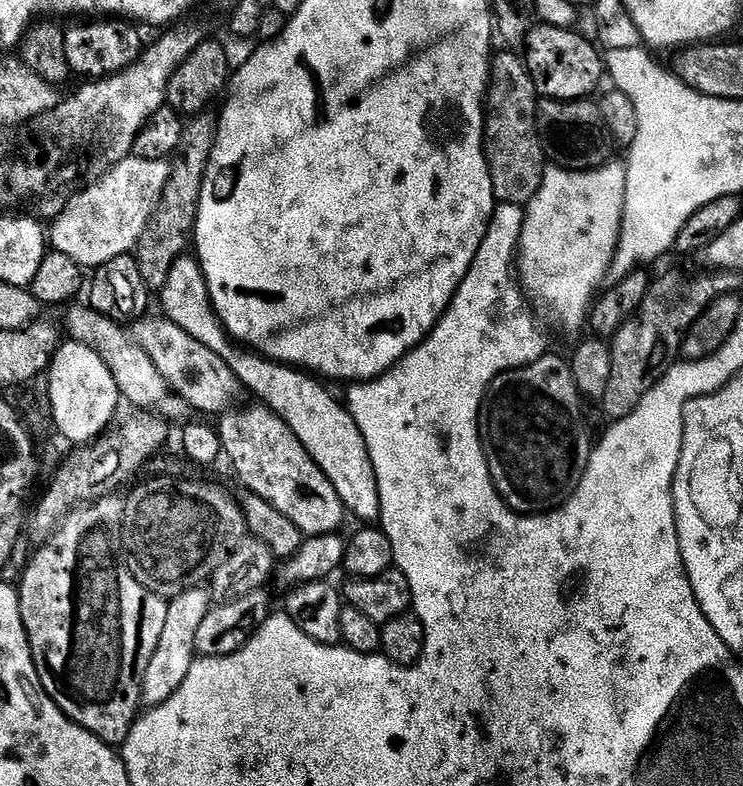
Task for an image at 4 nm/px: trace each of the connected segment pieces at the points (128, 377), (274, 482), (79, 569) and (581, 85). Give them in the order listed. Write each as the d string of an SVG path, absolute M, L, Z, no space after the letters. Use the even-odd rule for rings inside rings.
M77 303L77 308L69 307L67 335L73 341L92 347L109 366L114 376L118 390L123 399L134 402L134 406L147 408L148 411L159 414L169 421L176 420L190 412L189 404L172 391L166 378L159 373L157 366L151 361L150 355L142 346L136 344L129 329L123 323L108 316L103 316L87 303ZM125 328L125 329L124 329ZM169 416L169 417L168 417ZM172 419L172 420L171 420Z
M262 404L246 408L230 408L220 417L216 429L225 457L229 458L239 480L251 494L256 494L274 506L305 537L339 533L346 509L315 460L289 428L286 421Z
M113 494L105 496L99 500L99 507L88 508L87 511L79 512L79 515L70 514L60 525L59 529L43 545L44 548L28 564L28 569L24 572L24 577L18 583L20 594L20 609L22 610L22 622L24 629L28 631L28 641L32 643L32 657L36 663L38 676L46 694L54 698L54 702L60 709L69 716L69 718L80 724L90 734L94 734L102 742L113 746L123 745L124 740L130 734L132 725L136 723L142 712L141 703L141 676L152 652L158 646L159 635L162 634L162 626L165 625L166 612L169 601L165 597L150 591L136 581L136 573L128 576L124 572L124 564L120 564L120 501L119 495Z
M556 27L552 31L552 40L536 40L536 69L531 72L532 81L536 84L537 93L544 95L545 92L546 95L553 96L556 102L583 100L591 97L592 91L606 80L606 60L601 49L594 48L574 31L576 30Z

